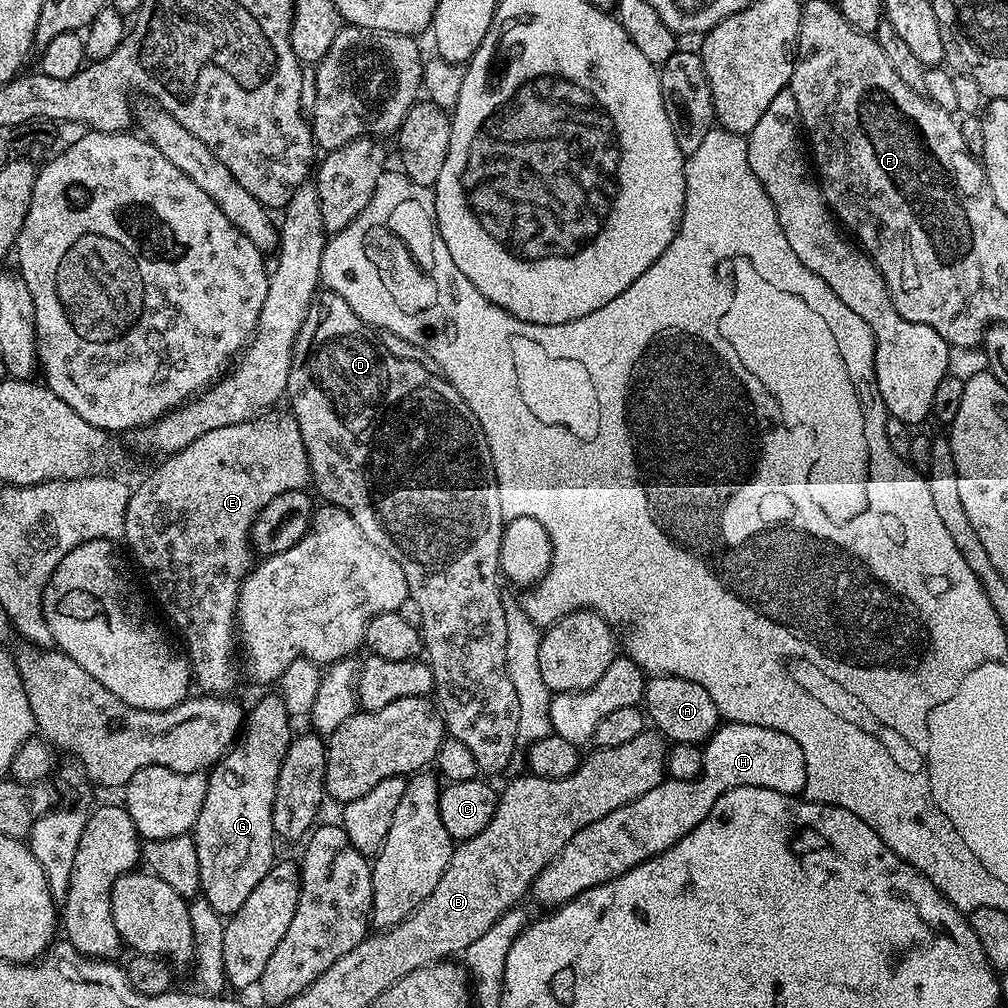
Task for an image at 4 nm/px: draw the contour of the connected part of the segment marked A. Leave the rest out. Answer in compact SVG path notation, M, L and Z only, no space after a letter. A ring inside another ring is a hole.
M652 676L644 686L642 708L651 727L672 744L703 745L722 723L718 706L714 706L714 698L710 698L698 682L677 676Z

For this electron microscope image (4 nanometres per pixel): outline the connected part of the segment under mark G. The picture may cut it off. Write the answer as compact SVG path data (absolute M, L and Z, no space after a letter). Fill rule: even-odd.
M279 694L264 696L246 712L244 727L238 737L238 743L225 752L223 758L212 765L207 773L206 802L202 802L202 810L198 814L198 822L194 829L194 839L198 850L198 874L200 875L200 892L202 897L224 918L232 915L250 898L254 886L266 878L271 870L274 857L277 855L278 837L274 830L274 798L278 786L278 774L282 758L286 758L286 750L294 735L293 717L289 716L286 706Z

